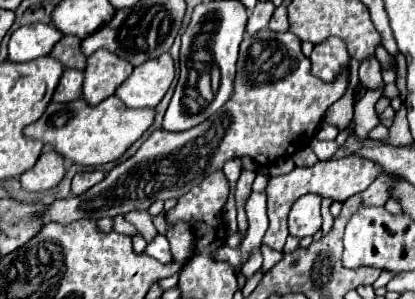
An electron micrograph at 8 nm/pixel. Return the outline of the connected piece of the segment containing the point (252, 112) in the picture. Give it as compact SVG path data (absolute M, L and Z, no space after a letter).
M268 28L256 32L256 36L244 36L240 44L240 56L238 56L238 70L234 80L234 94L230 96L228 104L224 104L218 112L214 112L204 124L198 124L196 128L184 130L184 132L168 132L168 130L154 130L148 140L142 142L138 152L130 156L128 160L116 164L102 182L98 182L92 190L72 196L72 198L60 198L54 200L44 212L38 214L38 218L50 218L50 222L70 224L80 218L104 218L104 216L116 216L126 214L130 210L148 210L154 200L168 200L168 198L180 198L186 194L192 186L200 184L204 176L210 172L216 172L224 166L224 162L236 158L236 156L250 156L260 166L268 166L266 162L272 162L280 156L290 156L302 148L306 148L312 140L312 134L320 128L324 114L330 104L340 100L344 92L350 86L350 68L342 68L340 74L332 82L324 82L316 78L310 72L310 58L302 54L302 42L292 32L272 32Z

